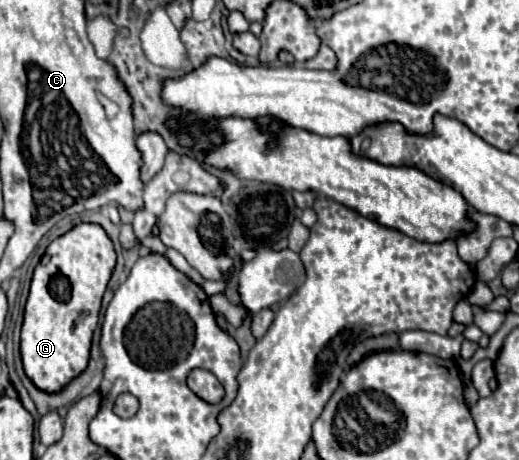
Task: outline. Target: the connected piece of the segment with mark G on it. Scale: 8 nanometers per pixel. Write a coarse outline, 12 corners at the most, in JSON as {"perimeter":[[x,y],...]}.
{"perimeter":[[103,227],[57,237],[35,267],[21,359],[41,391],[85,371],[113,269]]}

